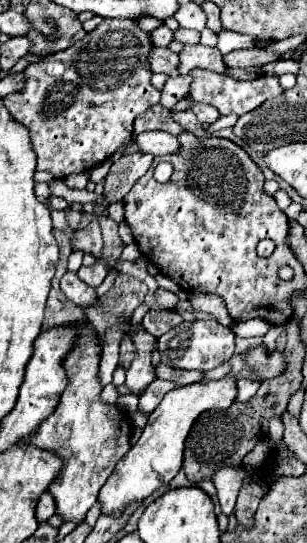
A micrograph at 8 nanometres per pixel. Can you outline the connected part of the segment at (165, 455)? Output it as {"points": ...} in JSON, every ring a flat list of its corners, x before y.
{"points":[[231,374,223,376,221,380,209,380,209,382,195,382,183,388,169,390,161,404,151,412,147,426,143,428,141,438,135,446,117,462,113,474,107,478,105,486,99,492,99,502,103,504,103,514,115,514,123,510,133,500,143,500,151,496,161,486,169,486,169,482,177,476,177,472,183,466,183,448,185,438,193,426,193,422,199,418,199,414,207,410,225,410,229,408,237,398,237,384]]}

